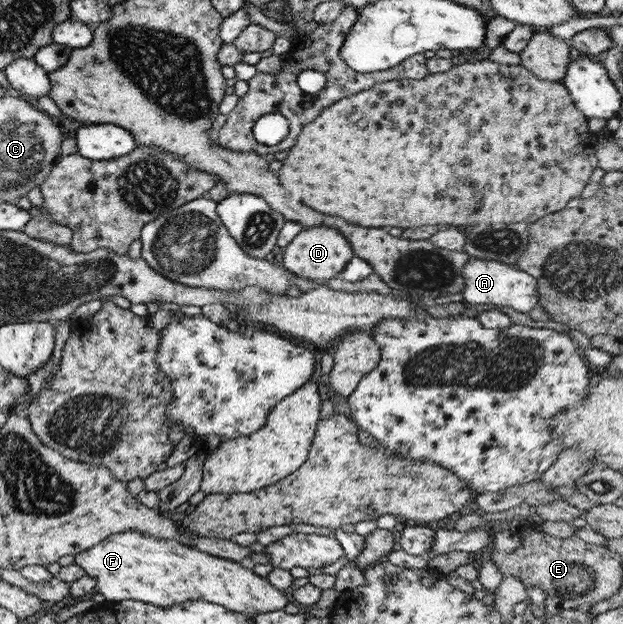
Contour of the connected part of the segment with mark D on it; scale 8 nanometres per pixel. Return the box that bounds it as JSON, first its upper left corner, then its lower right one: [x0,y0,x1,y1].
[277,226,353,283]

